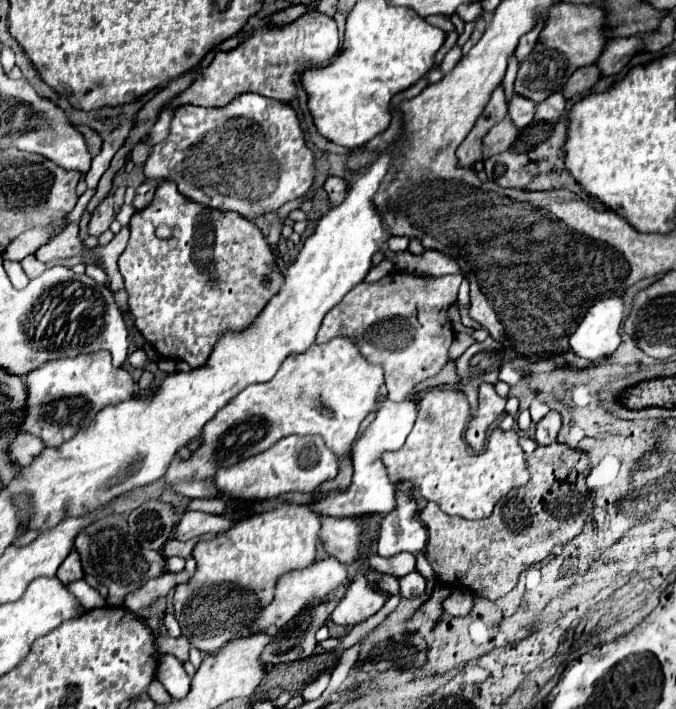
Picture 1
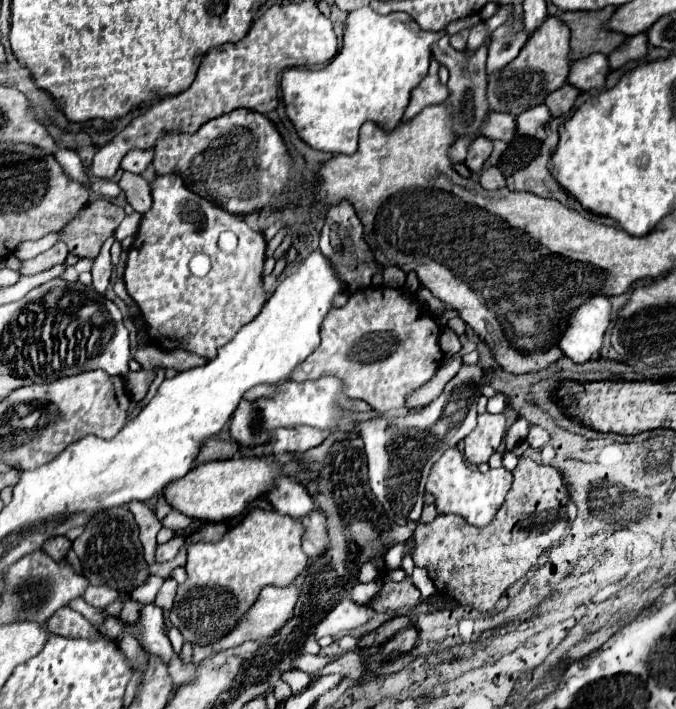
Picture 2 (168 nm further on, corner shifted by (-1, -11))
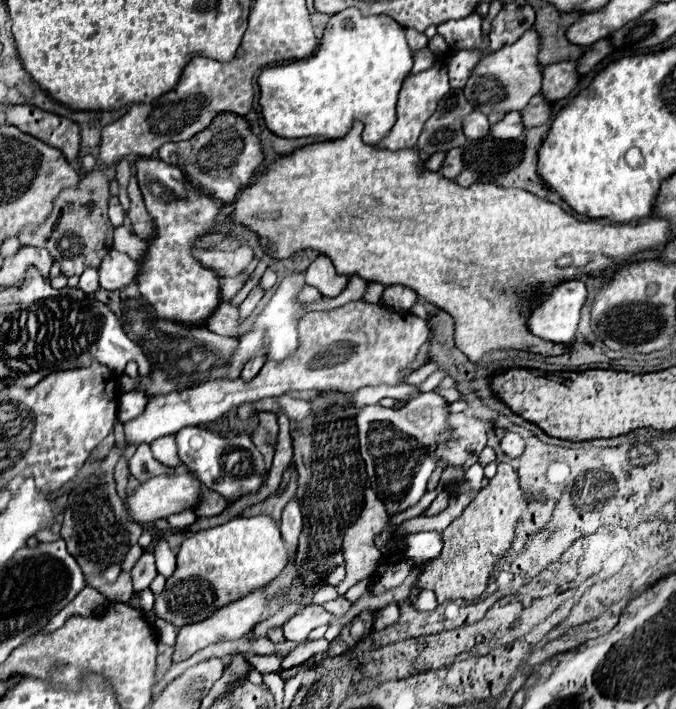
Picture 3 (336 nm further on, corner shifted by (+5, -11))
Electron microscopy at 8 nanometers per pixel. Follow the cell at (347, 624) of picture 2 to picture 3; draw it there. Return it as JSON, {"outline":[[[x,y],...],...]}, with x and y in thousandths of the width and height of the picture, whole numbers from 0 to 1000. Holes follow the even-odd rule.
{"outline":[[[451,855],[419,880],[419,897],[422,903],[448,906],[454,903],[463,886],[469,886],[472,880],[490,880],[490,877],[493,877],[493,866],[487,866],[478,855]]]}

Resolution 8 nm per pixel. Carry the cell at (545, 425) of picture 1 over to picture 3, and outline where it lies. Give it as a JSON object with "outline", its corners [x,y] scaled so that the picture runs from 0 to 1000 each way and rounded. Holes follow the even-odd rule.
{"outline":[[[747,609],[747,615],[741,618],[741,626],[738,629],[741,629],[741,638],[747,643],[753,643],[753,646],[765,646],[777,635],[774,618],[768,612],[762,612],[762,609]]]}

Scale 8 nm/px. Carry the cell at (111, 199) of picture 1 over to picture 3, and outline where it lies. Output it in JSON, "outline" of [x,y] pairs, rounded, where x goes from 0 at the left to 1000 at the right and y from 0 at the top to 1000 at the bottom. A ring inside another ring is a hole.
{"outline":[[[149,240],[129,243],[114,265],[96,265],[84,282],[78,282],[78,299],[58,319],[37,319],[28,327],[28,341],[67,350],[90,375],[93,389],[120,389],[129,378],[146,378],[152,361],[161,358],[167,344],[167,319],[158,305],[161,291],[161,254]]]}

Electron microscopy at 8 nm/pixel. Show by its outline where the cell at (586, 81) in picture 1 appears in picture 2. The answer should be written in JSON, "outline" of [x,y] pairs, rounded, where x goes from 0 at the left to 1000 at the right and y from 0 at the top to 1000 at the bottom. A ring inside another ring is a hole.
{"outline":[[[833,118],[833,124],[827,124],[824,130],[815,130],[815,133],[809,135],[806,147],[812,150],[812,155],[815,155],[818,164],[836,164],[836,161],[848,152],[848,147],[851,147],[851,141],[857,138],[857,133],[859,133],[859,130],[857,130],[851,121]]]}

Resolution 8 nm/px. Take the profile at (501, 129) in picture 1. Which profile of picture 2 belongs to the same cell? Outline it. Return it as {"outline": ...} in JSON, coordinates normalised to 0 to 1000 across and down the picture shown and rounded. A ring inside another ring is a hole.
{"outline":[[[709,192],[694,209],[694,217],[691,217],[691,226],[688,226],[691,237],[697,243],[709,243],[714,237],[714,231],[720,228],[720,223],[726,220],[726,214],[729,214],[729,197]]]}

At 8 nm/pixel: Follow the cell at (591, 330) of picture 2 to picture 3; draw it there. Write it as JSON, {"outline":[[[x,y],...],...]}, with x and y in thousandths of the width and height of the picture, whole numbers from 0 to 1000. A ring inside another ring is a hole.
{"outline":[[[836,395],[800,420],[800,429],[780,449],[780,463],[803,480],[845,485],[865,423],[865,401],[859,395]]]}

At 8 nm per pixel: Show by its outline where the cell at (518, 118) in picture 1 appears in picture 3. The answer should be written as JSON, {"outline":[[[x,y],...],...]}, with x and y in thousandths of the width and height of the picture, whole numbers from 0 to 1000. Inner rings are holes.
{"outline":[[[700,155],[700,158],[688,166],[685,181],[688,181],[688,192],[691,192],[694,197],[709,197],[709,195],[714,195],[714,192],[723,189],[723,169],[720,169],[720,164],[717,164],[714,158]]]}

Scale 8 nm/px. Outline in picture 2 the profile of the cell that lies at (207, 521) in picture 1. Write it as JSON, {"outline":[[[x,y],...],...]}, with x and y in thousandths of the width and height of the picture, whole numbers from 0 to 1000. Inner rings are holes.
{"outline":[[[256,756],[250,764],[235,767],[232,770],[232,793],[244,793],[244,790],[256,790],[265,779],[265,773],[274,767],[274,756]]]}

